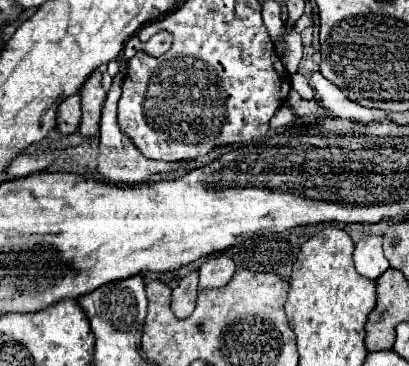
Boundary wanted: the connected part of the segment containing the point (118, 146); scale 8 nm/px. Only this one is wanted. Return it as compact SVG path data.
M118 73L114 77L114 83L108 91L108 99L106 99L106 105L104 105L104 113L102 113L102 119L100 119L100 143L98 143L98 173L106 179L106 181L112 181L112 183L126 183L126 185L136 185L136 183L144 183L148 181L152 175L158 175L158 173L170 173L170 171L176 171L180 167L184 167L184 163L166 163L166 161L150 161L146 159L138 149L136 145L132 143L132 139L128 139L120 127L118 127L118 121L116 121L116 105L118 105L118 99L122 95L122 81L124 81L124 73Z

